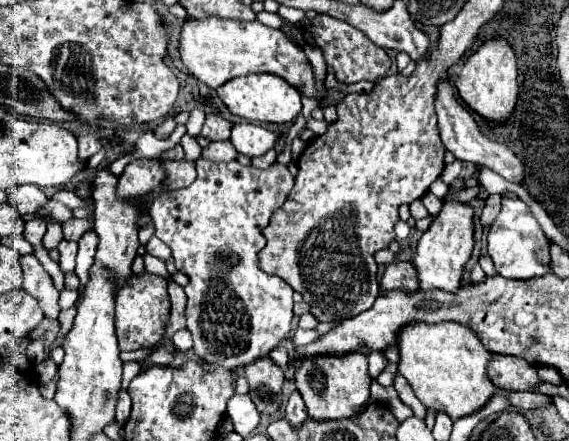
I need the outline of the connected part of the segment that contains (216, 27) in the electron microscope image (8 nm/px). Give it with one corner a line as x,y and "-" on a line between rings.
201,18
187,20
181,28
181,60
187,70
203,84
217,90
221,84
247,76
247,74
277,74
303,96
315,96
319,102
327,100
327,92
319,94
313,78
313,66
305,52
295,46
281,30
269,28
257,20
253,22
233,22
225,18

